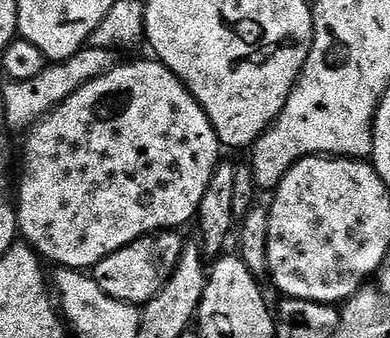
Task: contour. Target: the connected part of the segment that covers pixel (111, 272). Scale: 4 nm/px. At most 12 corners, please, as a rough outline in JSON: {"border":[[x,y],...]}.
{"border":[[177,230],[154,231],[92,268],[116,301],[144,305],[182,256]]}

